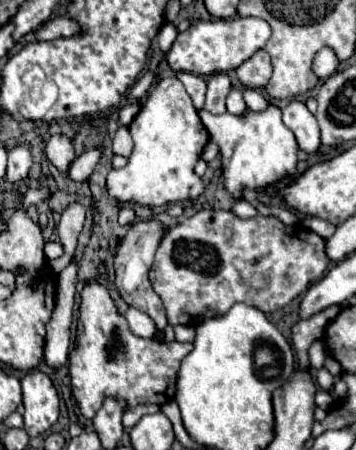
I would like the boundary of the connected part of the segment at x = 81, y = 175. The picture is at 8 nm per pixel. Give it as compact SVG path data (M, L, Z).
M92 146L92 150L84 150L70 166L70 172L68 176L74 180L74 182L84 182L88 180L88 176L92 174L94 166L98 164L98 160L102 158L102 146Z

